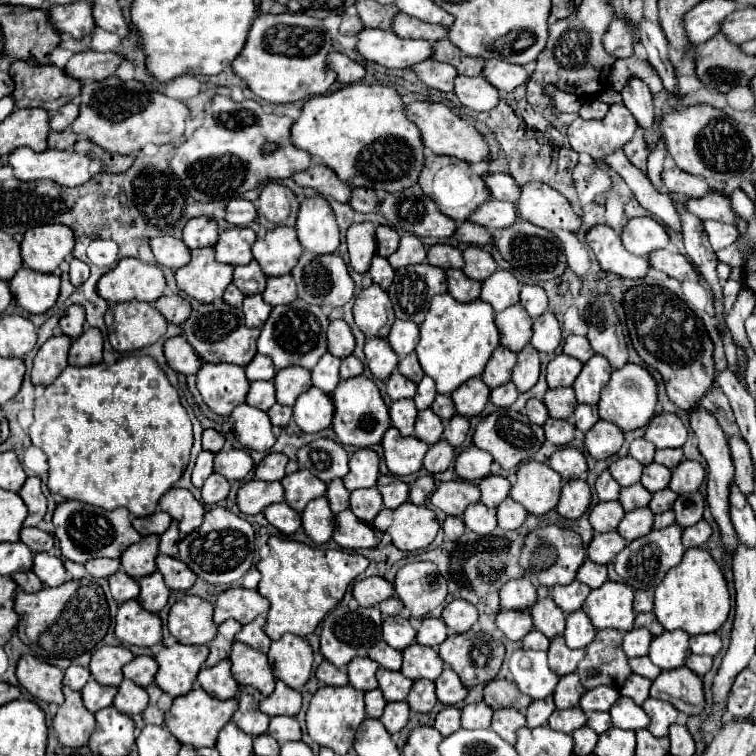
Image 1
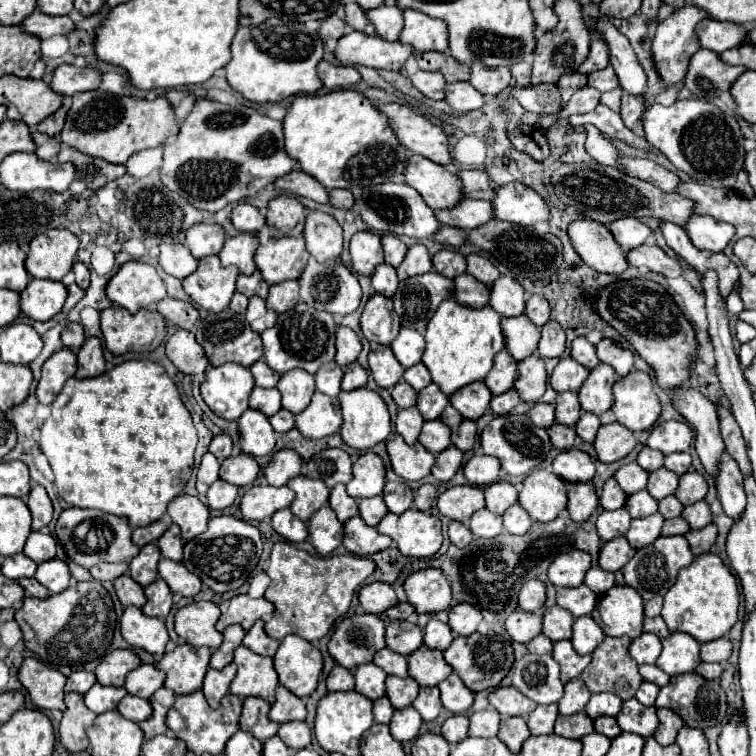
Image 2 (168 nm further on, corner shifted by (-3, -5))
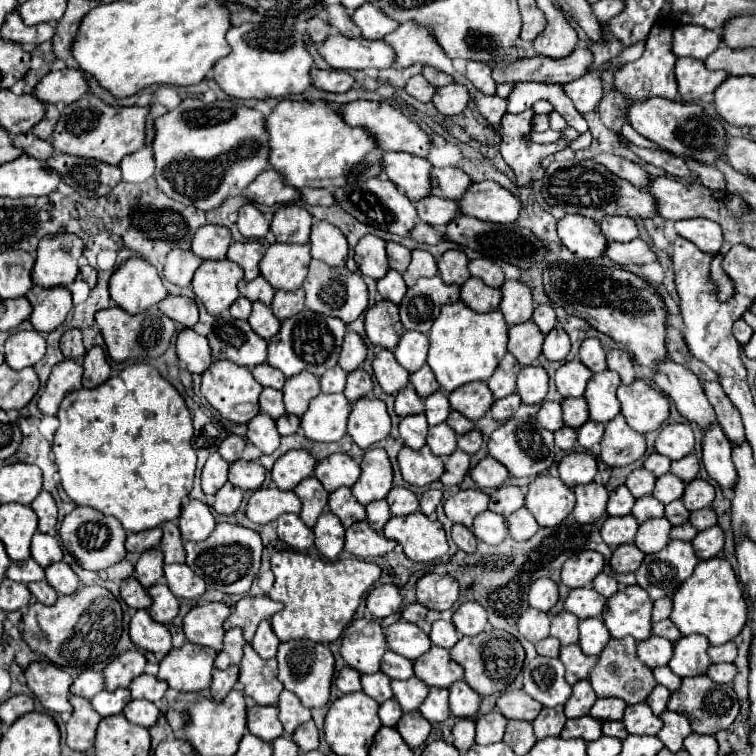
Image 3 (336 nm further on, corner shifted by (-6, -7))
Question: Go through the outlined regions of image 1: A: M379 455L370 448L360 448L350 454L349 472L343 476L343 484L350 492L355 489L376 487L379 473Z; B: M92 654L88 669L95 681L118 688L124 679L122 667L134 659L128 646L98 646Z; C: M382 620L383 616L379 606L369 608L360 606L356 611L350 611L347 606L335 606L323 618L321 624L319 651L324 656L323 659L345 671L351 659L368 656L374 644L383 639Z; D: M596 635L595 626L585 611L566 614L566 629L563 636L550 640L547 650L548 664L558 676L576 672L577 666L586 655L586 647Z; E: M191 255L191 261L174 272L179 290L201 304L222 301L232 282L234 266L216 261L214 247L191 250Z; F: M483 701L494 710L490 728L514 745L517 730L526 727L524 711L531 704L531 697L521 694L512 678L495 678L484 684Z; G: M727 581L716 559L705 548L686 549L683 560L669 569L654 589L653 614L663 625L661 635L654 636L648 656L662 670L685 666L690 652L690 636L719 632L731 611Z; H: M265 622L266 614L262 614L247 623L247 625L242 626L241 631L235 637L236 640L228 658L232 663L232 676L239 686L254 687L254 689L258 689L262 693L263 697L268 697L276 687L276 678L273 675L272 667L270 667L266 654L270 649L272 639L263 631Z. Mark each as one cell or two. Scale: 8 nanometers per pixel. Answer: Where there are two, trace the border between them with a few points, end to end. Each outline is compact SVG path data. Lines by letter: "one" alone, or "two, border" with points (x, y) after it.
A: one
B: one
C: one
D: two, border (563, 636), (565, 642), (571, 648), (585, 649)
E: one
F: two, border (494, 710), (496, 708), (512, 707), (523, 712)
G: two, border (664, 630), (679, 628), (684, 630), (689, 636)
H: two, border (236, 640), (249, 644), (265, 653)

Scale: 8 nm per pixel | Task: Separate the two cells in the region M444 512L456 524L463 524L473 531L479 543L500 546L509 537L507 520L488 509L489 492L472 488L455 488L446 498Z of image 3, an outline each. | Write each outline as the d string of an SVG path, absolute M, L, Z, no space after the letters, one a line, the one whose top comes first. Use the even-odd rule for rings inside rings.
M455 488L446 500L444 512L447 518L470 529L475 517L488 510L490 495L489 492L478 488L468 490Z
M489 509L475 517L470 530L477 536L479 543L488 546L500 546L500 542L509 537L507 520Z

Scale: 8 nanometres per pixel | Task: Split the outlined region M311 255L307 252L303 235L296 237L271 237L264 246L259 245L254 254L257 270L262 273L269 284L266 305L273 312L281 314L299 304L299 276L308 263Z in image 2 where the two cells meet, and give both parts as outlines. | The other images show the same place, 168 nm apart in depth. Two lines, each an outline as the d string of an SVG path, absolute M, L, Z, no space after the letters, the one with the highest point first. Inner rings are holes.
M303 235L296 237L271 237L264 246L259 245L254 254L257 270L269 285L299 279L311 255L307 252Z
M298 279L269 285L269 293L265 301L267 307L273 312L277 312L277 314L295 308L300 301Z

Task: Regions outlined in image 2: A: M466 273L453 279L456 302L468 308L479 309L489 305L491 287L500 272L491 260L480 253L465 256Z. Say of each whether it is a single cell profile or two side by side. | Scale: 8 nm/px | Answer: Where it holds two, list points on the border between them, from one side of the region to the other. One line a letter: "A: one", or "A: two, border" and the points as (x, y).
A: two, border (466, 273), (473, 275), (490, 287)

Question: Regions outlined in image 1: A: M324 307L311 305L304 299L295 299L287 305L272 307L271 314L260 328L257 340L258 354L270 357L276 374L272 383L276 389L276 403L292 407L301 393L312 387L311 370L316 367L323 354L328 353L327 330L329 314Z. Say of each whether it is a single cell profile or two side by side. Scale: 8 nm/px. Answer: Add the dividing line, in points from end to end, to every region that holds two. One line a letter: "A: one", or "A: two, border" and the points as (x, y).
A: two, border (276, 370), (289, 365), (298, 365), (310, 370)

